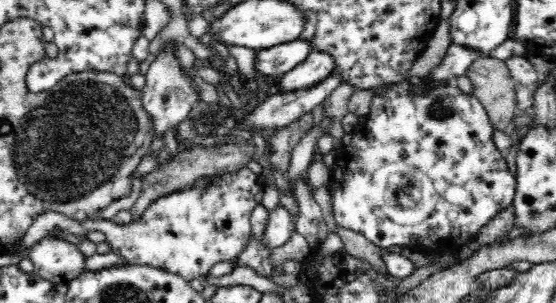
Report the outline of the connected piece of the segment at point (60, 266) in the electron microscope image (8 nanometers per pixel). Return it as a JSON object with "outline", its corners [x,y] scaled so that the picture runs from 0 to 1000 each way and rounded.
{"outline":[[[94,782],[63,802],[52,828],[50,851],[59,875],[58,901],[99,931],[101,941],[121,941],[151,898],[155,855],[140,825],[140,809]]]}

